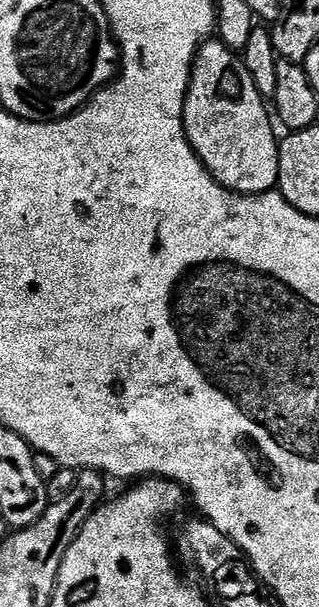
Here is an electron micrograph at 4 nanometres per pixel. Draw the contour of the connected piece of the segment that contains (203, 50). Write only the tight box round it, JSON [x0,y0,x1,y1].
[185,37,279,197]

